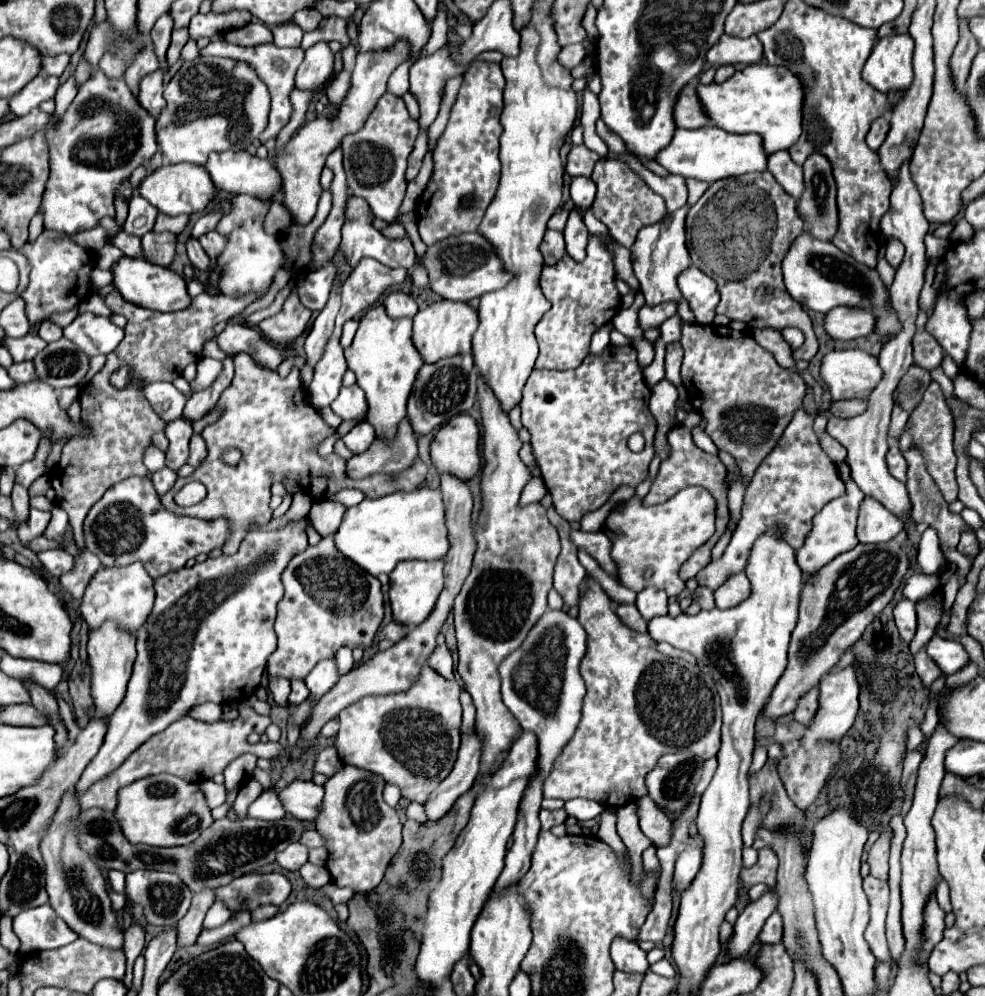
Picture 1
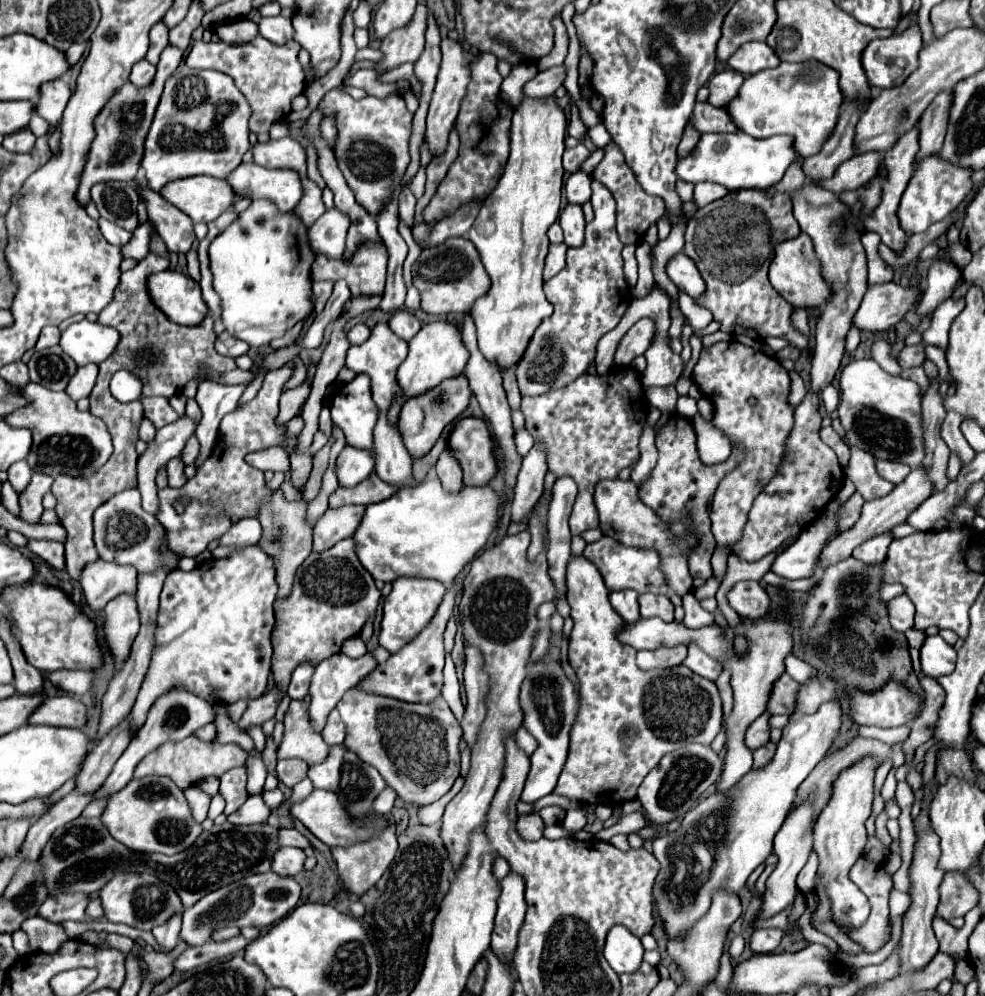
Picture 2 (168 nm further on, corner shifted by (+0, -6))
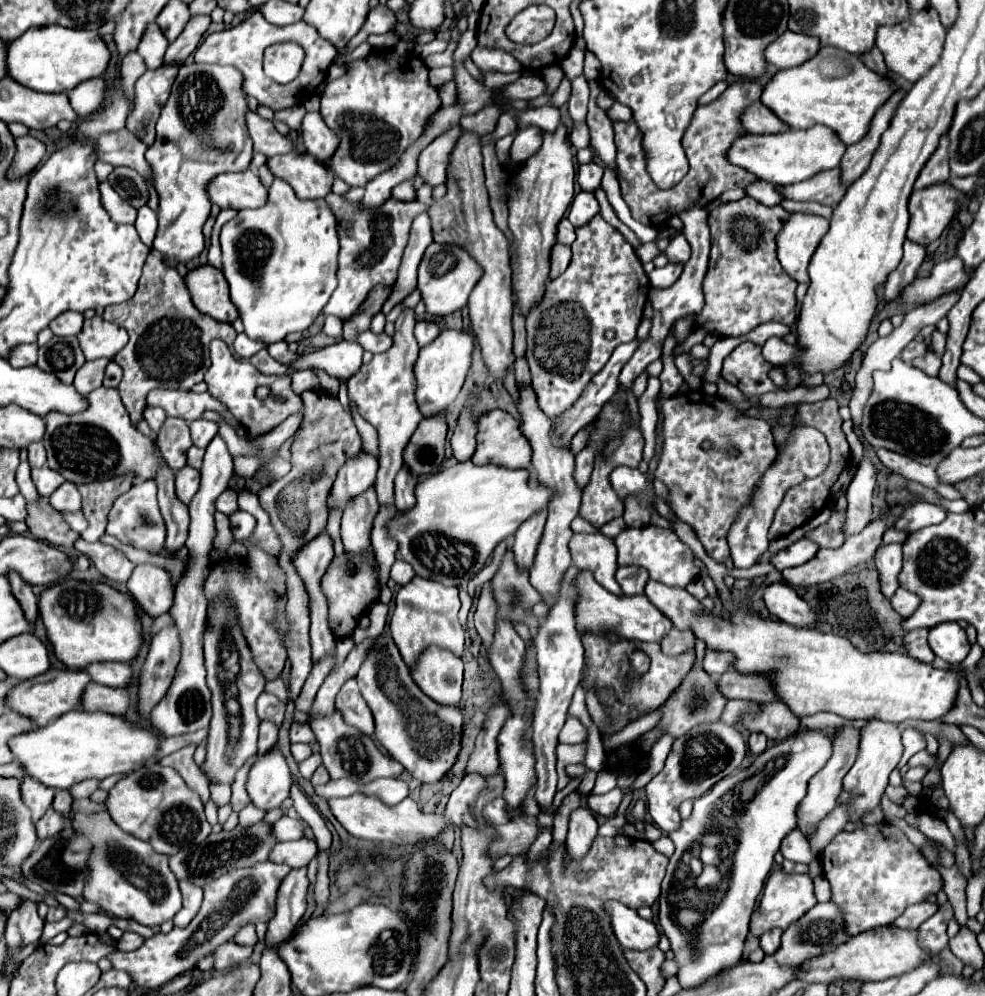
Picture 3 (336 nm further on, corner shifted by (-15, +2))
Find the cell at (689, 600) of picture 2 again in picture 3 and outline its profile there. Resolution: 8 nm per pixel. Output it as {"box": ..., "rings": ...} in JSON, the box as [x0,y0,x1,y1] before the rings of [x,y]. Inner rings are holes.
{"box":[615,526,699,588],"rings":[[[641,526],[641,528],[625,528],[615,538],[619,550],[619,566],[643,566],[647,568],[649,576],[657,582],[667,586],[685,588],[691,580],[699,576],[699,568],[695,564],[695,556],[687,544],[683,544],[673,530],[659,528],[659,526]]]}

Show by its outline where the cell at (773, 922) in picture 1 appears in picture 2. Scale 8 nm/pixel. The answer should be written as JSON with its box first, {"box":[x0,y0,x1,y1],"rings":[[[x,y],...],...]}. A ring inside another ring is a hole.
{"box":[750,928,784,954],"rings":[[[758,928],[752,934],[750,940],[750,948],[754,954],[770,954],[776,950],[776,946],[780,944],[784,932],[780,928]]]}

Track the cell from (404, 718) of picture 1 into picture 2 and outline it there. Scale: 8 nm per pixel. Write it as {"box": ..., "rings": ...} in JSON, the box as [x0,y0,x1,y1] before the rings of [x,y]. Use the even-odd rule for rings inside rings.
{"box":[338,688,462,806],"rings":[[[352,688],[340,700],[338,712],[342,716],[342,722],[346,724],[344,746],[350,752],[354,752],[362,762],[374,766],[382,774],[386,784],[398,794],[400,800],[408,804],[416,804],[416,806],[428,806],[436,802],[438,798],[442,798],[460,776],[458,744],[462,740],[462,728],[442,696],[434,698],[428,704],[408,704],[408,702],[392,700],[392,698],[364,694]]]}

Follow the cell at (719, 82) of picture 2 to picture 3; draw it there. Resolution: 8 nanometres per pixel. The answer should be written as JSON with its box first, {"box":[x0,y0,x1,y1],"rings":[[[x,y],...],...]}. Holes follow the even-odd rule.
{"box":[613,80,761,226],"rings":[[[735,80],[733,84],[727,86],[727,90],[713,100],[707,106],[699,106],[691,118],[691,126],[685,130],[683,134],[683,150],[685,156],[689,160],[689,172],[683,176],[683,180],[679,184],[675,184],[669,190],[659,190],[657,186],[653,186],[645,166],[647,166],[647,158],[645,158],[645,150],[643,150],[643,136],[639,126],[635,124],[635,120],[629,122],[617,122],[613,120],[613,132],[615,132],[615,148],[617,148],[617,156],[615,156],[615,164],[617,164],[617,180],[621,184],[621,196],[627,202],[631,216],[647,226],[655,226],[655,224],[663,224],[667,222],[667,216],[675,216],[679,212],[685,212],[691,206],[701,206],[705,208],[707,204],[711,204],[713,200],[717,200],[725,190],[729,188],[747,188],[749,184],[757,182],[757,176],[731,164],[727,160],[727,152],[731,148],[731,144],[747,134],[745,128],[741,126],[741,112],[751,106],[753,102],[757,102],[761,98],[761,86],[759,82],[751,82],[751,80]]]}

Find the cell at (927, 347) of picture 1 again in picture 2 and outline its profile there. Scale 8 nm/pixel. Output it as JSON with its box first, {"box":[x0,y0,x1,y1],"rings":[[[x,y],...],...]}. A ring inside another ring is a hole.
{"box":[900,344,926,368],"rings":[[[924,344],[918,346],[906,346],[900,352],[900,366],[902,368],[914,368],[914,366],[922,366],[926,360],[926,352],[924,352]]]}

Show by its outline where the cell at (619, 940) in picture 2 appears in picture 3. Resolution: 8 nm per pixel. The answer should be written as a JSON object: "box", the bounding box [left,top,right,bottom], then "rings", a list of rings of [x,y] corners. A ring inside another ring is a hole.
{"box":[603,902,657,950],"rings":[[[605,902],[603,910],[611,918],[611,928],[623,948],[629,950],[649,950],[657,946],[657,928],[653,922],[643,920],[637,910],[627,908],[621,902]]]}

